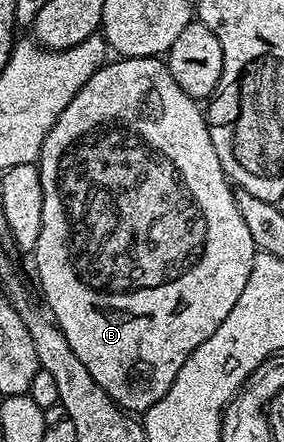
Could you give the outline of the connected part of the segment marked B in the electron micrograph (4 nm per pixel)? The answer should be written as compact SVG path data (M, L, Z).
M121 57L110 60L99 71L95 71L95 75L91 75L91 79L87 79L87 83L83 83L83 87L77 92L75 99L71 99L71 103L67 103L67 107L63 107L63 115L59 115L59 119L56 119L54 126L47 132L46 139L43 140L39 158L41 182L43 183L43 228L39 230L39 243L33 249L31 260L37 264L37 281L41 284L41 293L45 296L46 303L49 304L48 312L51 314L52 320L56 321L57 326L63 331L67 343L71 343L71 351L75 351L75 355L79 355L79 363L83 363L83 367L87 367L87 371L91 371L91 379L95 379L95 383L99 383L99 387L103 387L103 391L107 391L107 395L118 407L133 415L144 414L146 409L159 403L159 399L163 399L163 395L167 395L171 383L175 383L175 375L179 375L179 367L183 367L183 363L187 363L187 355L191 355L191 351L195 351L195 347L199 347L199 343L203 343L207 339L211 339L211 335L215 335L219 323L223 323L223 319L227 319L231 307L235 307L235 303L239 300L243 286L251 275L253 258L259 252L253 245L251 234L243 221L243 216L239 213L239 207L236 206L234 186L225 176L223 167L219 163L219 155L215 155L215 145L211 143L205 113L202 106L200 109L197 105L200 104L195 98L187 95L183 91L183 87L179 87L179 83L175 83L168 64L161 57Z

